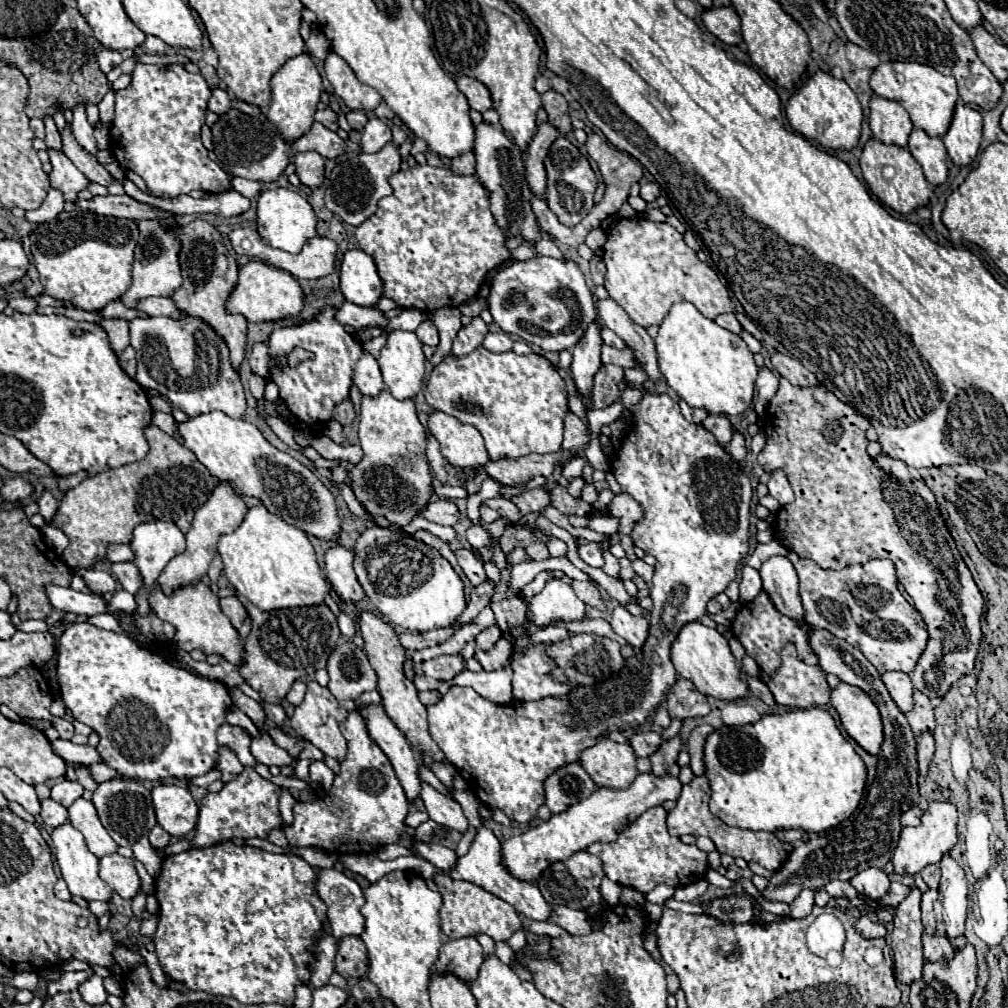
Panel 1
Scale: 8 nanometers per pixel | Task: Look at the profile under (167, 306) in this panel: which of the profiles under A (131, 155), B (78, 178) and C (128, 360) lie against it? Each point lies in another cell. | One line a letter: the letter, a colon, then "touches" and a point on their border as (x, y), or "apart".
A: apart
B: apart
C: apart

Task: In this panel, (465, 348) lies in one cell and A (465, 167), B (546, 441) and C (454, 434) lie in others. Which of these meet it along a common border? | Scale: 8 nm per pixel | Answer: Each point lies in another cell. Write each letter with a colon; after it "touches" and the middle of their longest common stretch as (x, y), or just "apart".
A: apart
B: touches (465, 354)
C: apart

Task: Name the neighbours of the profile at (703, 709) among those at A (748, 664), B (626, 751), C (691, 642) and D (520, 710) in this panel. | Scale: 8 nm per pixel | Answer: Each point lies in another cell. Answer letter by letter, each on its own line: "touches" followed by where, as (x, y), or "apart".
A: apart
B: apart
C: touches (695, 687)
D: touches (667, 692)

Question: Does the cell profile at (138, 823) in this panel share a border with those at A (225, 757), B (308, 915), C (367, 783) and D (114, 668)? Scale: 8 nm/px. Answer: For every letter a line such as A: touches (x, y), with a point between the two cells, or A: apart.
A: apart
B: touches (160, 869)
C: apart
D: touches (130, 778)

